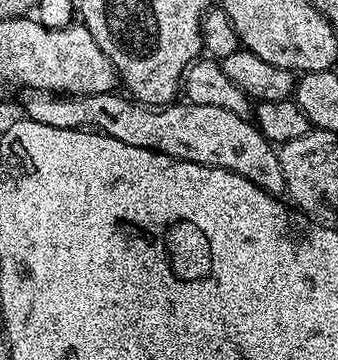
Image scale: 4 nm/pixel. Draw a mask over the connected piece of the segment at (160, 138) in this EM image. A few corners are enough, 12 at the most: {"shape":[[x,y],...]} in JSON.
{"shape":[[31,90],[26,115],[284,191],[248,117],[115,92]]}

